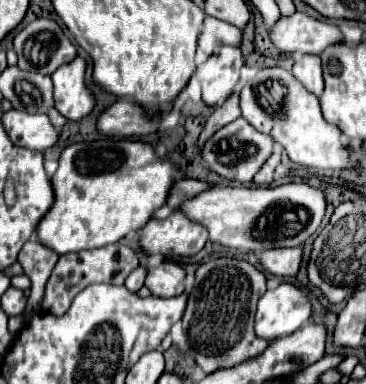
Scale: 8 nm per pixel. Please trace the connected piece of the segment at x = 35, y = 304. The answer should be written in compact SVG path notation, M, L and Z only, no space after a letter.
M29 240L19 254L19 264L23 266L25 274L31 278L33 286L31 286L31 294L29 294L29 304L27 304L27 312L29 314L37 314L41 310L41 300L43 300L43 292L45 292L45 284L51 276L53 266L57 264L59 254L49 250L47 246L43 246L37 240Z

